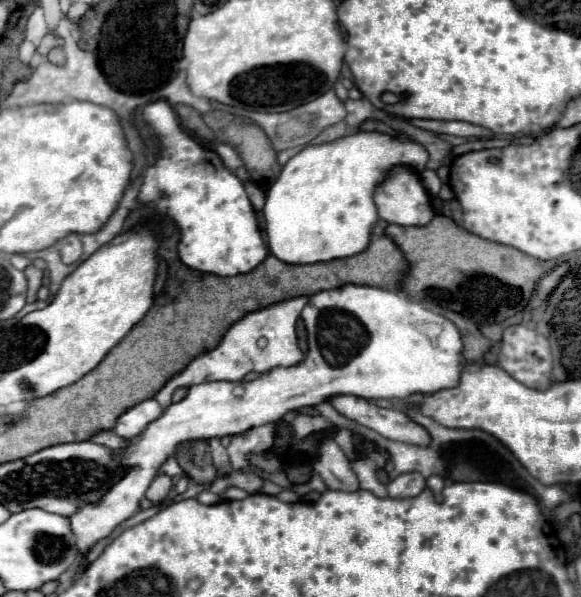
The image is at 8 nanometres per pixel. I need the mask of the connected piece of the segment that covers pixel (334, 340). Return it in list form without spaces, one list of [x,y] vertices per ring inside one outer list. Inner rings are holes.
[[[345,284],[313,294],[301,316],[309,336],[309,352],[299,364],[273,368],[251,382],[219,380],[191,386],[181,402],[171,404],[161,418],[131,440],[131,446],[119,450],[127,474],[97,504],[87,504],[69,518],[79,552],[87,554],[95,542],[109,536],[117,524],[139,510],[139,502],[157,476],[157,468],[173,456],[175,446],[181,442],[241,434],[249,428],[277,422],[291,410],[317,406],[339,394],[365,400],[397,398],[403,400],[403,410],[419,410],[415,404],[423,396],[459,384],[463,372],[463,340],[459,328],[445,316],[413,302],[403,292]],[[429,324],[433,324],[433,330]]]

